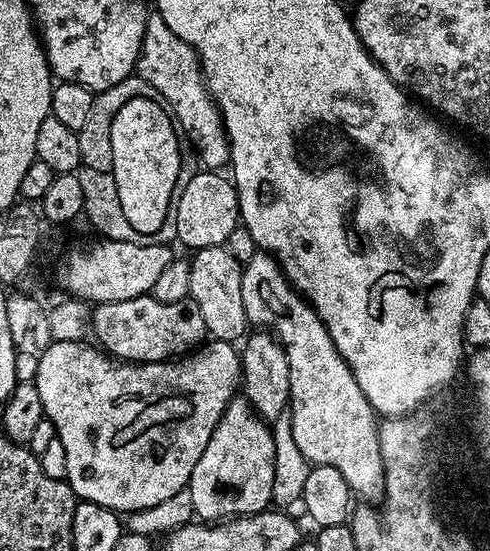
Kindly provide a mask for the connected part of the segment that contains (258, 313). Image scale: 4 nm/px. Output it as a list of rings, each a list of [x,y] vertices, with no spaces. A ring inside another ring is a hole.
[[[262,251],[255,252],[243,265],[241,299],[245,303],[248,326],[274,333],[285,351],[285,359],[289,359],[289,391],[291,392],[289,416],[293,441],[297,443],[301,453],[312,465],[337,467],[337,471],[341,471],[345,483],[349,483],[351,492],[356,498],[363,497],[359,499],[378,502],[383,495],[385,475],[379,446],[377,414],[369,399],[365,399],[365,391],[357,387],[357,379],[353,379],[353,371],[349,371],[345,359],[341,359],[325,323],[319,318],[315,308],[287,280],[282,269],[279,268],[278,261],[271,254]]]

